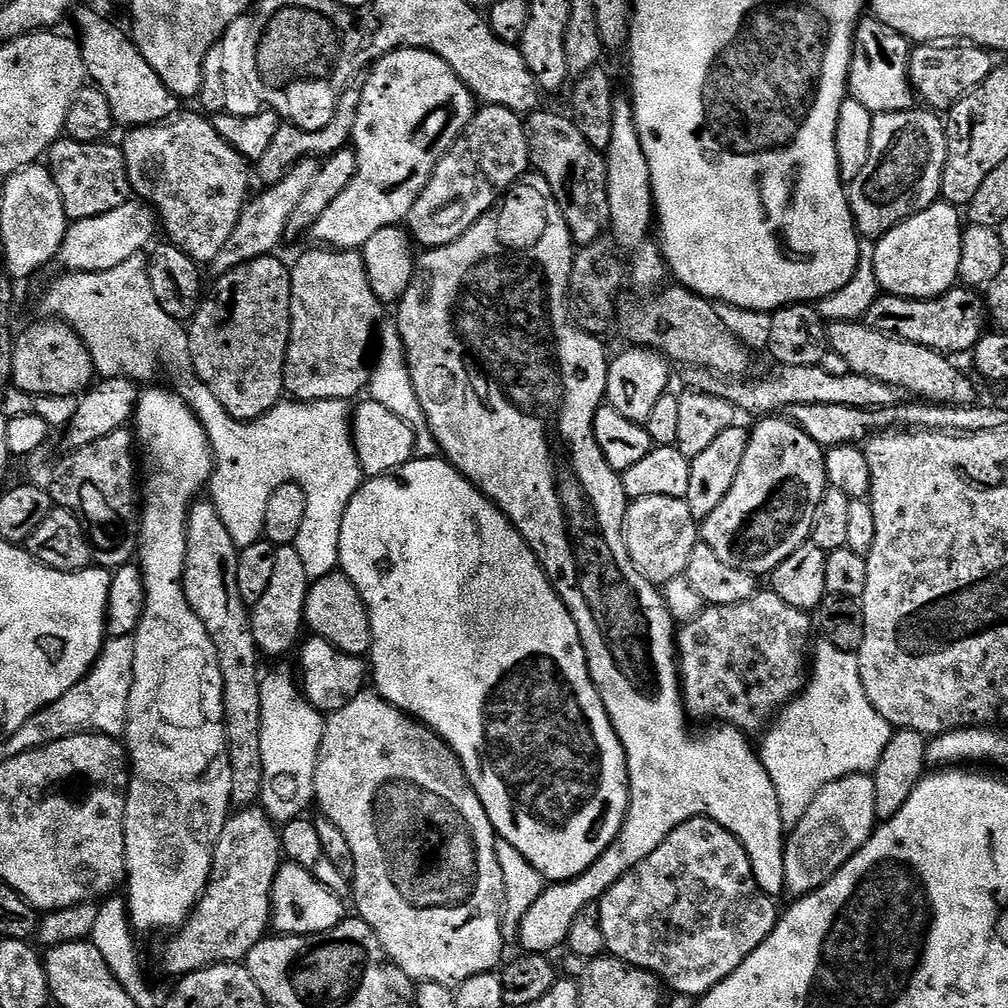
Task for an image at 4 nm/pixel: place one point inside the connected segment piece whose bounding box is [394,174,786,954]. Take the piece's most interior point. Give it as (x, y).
(510, 383)

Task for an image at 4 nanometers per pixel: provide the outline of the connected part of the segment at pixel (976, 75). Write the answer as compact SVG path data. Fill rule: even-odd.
M937 42L916 44L908 63L909 79L913 89L925 100L932 110L950 110L970 90L974 90L986 78L990 78L998 60L989 49L967 42ZM924 95L924 96L923 96Z

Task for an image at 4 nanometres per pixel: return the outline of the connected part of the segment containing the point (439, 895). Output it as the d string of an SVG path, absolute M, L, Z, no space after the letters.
M375 690L360 692L342 710L331 713L324 721L324 733L318 750L316 763L315 803L320 804L319 811L342 830L346 842L350 842L350 850L354 850L356 874L350 880L350 896L356 899L355 915L365 920L374 930L374 934L382 942L388 957L395 962L414 982L429 980L442 982L449 986L458 986L470 978L483 972L496 972L505 959L504 947L504 883L502 882L502 866L498 866L498 850L496 849L496 828L490 822L478 794L468 781L462 762L444 739L427 724L421 724L415 716L408 716L395 705L383 699Z

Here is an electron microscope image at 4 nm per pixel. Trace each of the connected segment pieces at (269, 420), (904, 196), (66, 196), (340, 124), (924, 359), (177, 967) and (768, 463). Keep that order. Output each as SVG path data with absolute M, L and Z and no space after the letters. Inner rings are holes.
M139 255L122 262L122 266L114 266L114 270L105 272L65 271L60 274L64 276L58 277L49 286L48 293L44 296L44 308L48 311L45 313L58 314L59 319L76 330L90 350L96 376L105 380L126 376L137 382L155 381L152 379L155 378L156 371L163 366L164 360L170 359L176 352L174 388L190 405L208 434L214 457L210 499L218 514L222 514L222 522L226 522L226 530L230 530L230 538L234 538L236 547L245 548L264 536L266 502L270 502L270 494L274 494L278 486L300 485L307 494L307 514L303 518L294 547L301 555L311 581L328 576L339 567L341 526L346 506L364 481L356 445L352 440L351 403L340 399L303 402L288 398L275 404L265 416L260 416L257 420L236 420L192 371L192 351L188 349L187 331L174 322L173 317L165 315L163 306L159 304L152 289L148 266L149 261Z
M935 111L881 112L873 115L870 134L870 158L866 167L847 185L848 204L856 217L856 230L864 238L885 236L894 226L909 220L941 199L942 174L948 161L948 134L946 124Z
M61 138L48 149L46 166L52 171L54 182L58 182L58 194L62 194L62 206L69 221L110 214L110 210L118 210L118 206L133 199L123 151L112 142L91 144Z
M349 86L342 94L338 106L334 110L334 118L322 126L322 130L317 132L307 132L297 128L294 124L281 123L278 134L274 134L274 142L270 142L270 147L266 154L262 154L260 160L255 161L254 176L257 181L261 180L261 185L277 184L282 182L285 174L292 169L292 165L299 160L309 158L327 158L334 155L338 150L349 147L352 135L354 134L354 122L358 122L358 106L360 105L360 88Z
M854 320L831 321L828 324L828 347L842 354L842 358L850 362L853 372L896 384L902 390L908 391L909 388L912 392L921 392L924 395L921 397L930 398L931 403L968 406L977 399L975 386L948 361L951 359L945 353L874 330L869 324Z
M248 806L243 810L236 810L231 813L226 822L226 826L222 830L222 834L216 843L214 850L214 858L212 859L212 873L208 875L208 884L204 887L204 893L200 895L199 900L196 901L196 906L192 913L188 915L188 919L180 925L176 936L168 944L168 949L164 952L164 968L169 972L173 978L181 976L189 976L191 972L197 972L203 968L208 968L212 964L230 964L233 962L243 961L250 954L250 950L254 950L254 946L258 946L258 942L263 940L265 936L269 935L270 925L272 923L272 891L274 890L274 878L278 874L280 865L282 863L282 849L280 847L280 828L276 821L264 812L260 806Z
M760 418L748 434L746 455L730 494L698 528L699 539L722 562L730 562L760 578L775 568L798 546L812 538L818 506L829 490L825 449L799 425L787 418Z

